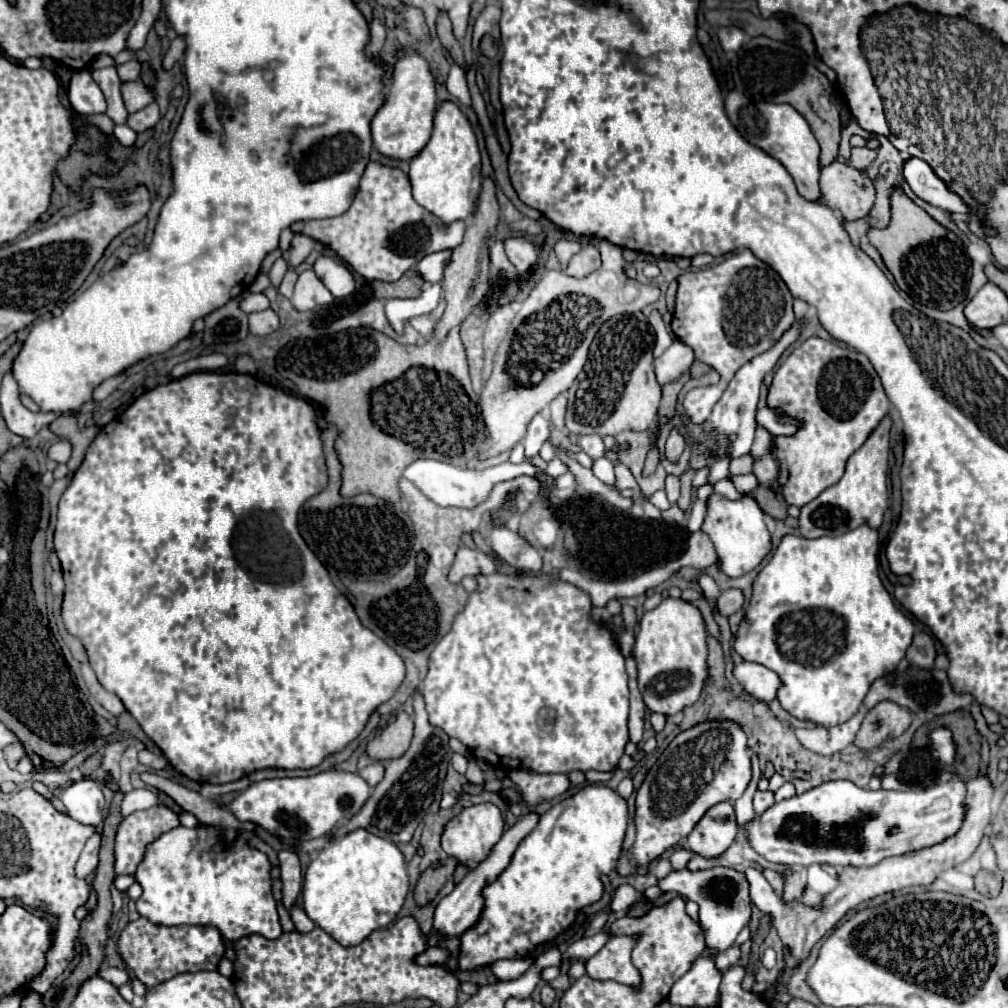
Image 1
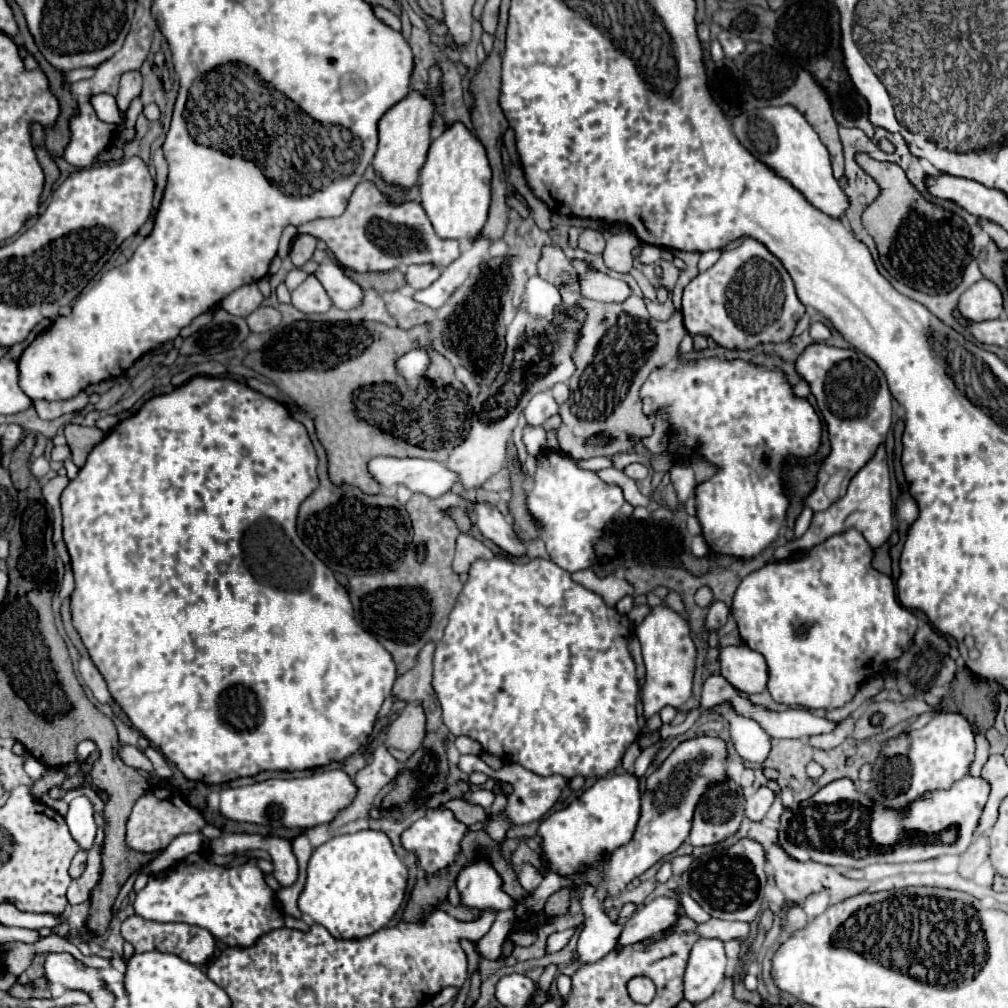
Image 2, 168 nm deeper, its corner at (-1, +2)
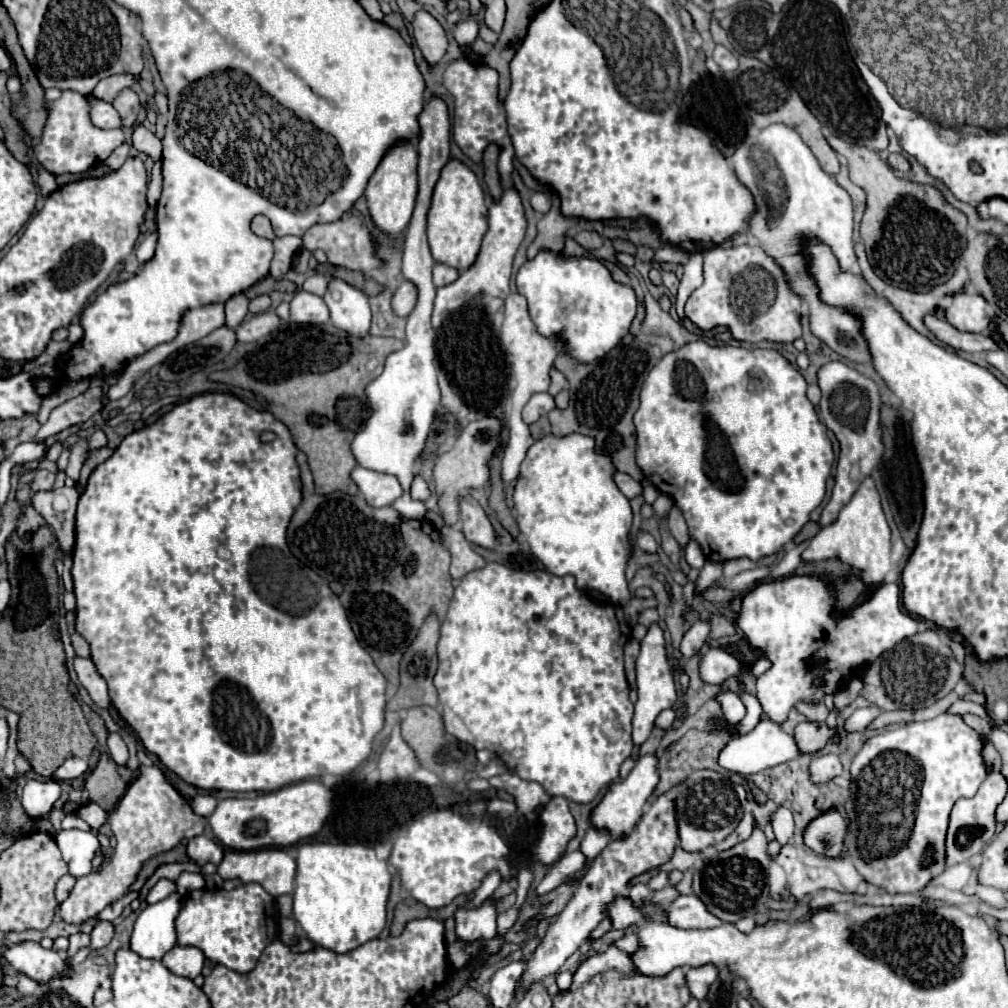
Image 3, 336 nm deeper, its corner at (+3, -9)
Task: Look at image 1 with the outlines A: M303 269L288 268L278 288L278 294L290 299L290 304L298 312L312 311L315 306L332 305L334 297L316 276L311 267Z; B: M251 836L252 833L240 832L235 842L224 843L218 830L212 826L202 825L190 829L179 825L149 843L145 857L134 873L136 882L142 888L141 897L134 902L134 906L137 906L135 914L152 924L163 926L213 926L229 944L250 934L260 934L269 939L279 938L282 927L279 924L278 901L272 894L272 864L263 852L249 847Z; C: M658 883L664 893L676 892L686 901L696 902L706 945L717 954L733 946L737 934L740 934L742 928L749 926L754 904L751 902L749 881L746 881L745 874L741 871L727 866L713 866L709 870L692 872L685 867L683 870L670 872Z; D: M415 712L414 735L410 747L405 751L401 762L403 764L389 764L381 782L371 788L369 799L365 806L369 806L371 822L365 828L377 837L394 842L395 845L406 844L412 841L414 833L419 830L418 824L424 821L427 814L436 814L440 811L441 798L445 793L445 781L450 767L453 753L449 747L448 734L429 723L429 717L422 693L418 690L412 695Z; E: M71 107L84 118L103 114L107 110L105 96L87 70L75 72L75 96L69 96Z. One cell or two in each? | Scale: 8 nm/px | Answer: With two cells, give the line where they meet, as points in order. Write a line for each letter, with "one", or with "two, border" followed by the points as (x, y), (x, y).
A: two, border (299, 270), (294, 284), (290, 298)
B: one
C: one
D: one
E: one

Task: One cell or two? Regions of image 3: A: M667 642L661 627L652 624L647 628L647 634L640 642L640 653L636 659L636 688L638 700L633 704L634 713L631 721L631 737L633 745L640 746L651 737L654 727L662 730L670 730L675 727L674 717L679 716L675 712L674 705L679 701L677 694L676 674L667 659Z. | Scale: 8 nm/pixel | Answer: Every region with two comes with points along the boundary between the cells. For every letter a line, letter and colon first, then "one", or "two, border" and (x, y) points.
A: two, border (673, 707), (664, 708), (655, 717), (653, 720), (655, 726)

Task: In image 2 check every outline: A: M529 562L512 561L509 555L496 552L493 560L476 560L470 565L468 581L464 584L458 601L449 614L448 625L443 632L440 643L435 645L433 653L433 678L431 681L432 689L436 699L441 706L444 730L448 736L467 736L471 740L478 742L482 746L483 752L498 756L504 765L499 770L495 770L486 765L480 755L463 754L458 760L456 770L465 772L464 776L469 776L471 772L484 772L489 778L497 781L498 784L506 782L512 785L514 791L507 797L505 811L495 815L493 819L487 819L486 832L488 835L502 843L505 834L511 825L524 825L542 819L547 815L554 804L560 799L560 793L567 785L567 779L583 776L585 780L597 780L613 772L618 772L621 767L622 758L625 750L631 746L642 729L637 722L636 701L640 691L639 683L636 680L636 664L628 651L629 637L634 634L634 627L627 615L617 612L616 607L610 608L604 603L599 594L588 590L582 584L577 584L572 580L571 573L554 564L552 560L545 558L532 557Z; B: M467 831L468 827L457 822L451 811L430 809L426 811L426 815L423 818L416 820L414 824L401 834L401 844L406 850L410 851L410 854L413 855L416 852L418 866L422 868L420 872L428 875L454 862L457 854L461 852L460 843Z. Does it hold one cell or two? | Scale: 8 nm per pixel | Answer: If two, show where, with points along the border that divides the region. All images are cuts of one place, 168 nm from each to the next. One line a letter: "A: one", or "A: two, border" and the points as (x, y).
A: two, border (504, 763), (519, 763), (540, 775), (545, 776), (557, 773), (566, 779)
B: one

